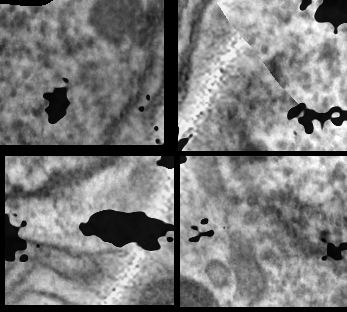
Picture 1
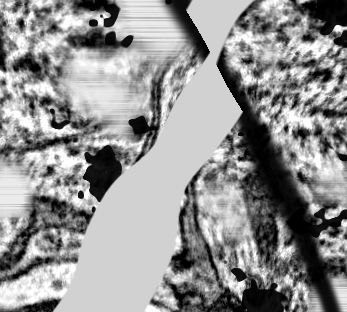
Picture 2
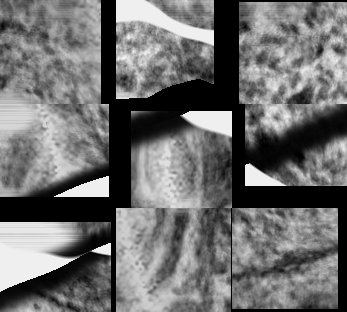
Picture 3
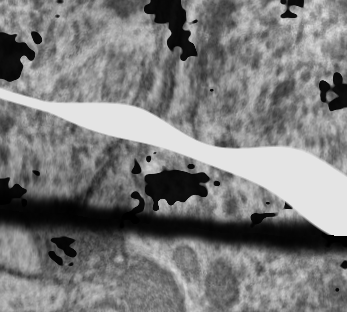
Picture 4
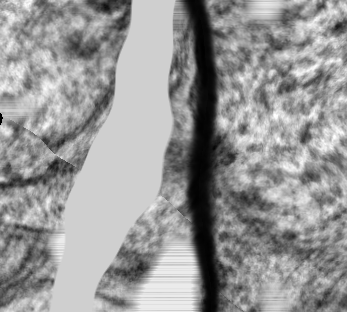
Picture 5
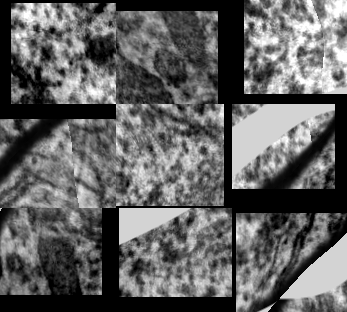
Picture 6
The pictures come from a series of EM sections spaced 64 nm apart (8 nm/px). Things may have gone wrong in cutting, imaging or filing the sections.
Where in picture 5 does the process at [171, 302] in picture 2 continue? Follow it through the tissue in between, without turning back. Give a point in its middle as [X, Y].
[117, 288]

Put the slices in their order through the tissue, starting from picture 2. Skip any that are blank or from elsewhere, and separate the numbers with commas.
2, 6, 5, 1, 3, 4

